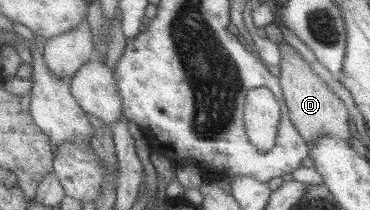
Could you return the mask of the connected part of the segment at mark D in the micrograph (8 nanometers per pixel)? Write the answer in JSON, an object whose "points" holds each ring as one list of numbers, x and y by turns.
{"points":[[286,40,277,43,281,53,279,63,280,76,279,82,289,109,289,116,294,124,294,127,300,132,300,135,305,139,306,143,311,146,311,143,320,136,331,135,350,141,350,117,348,109,342,99,332,90,331,87,312,70,308,61]]}

